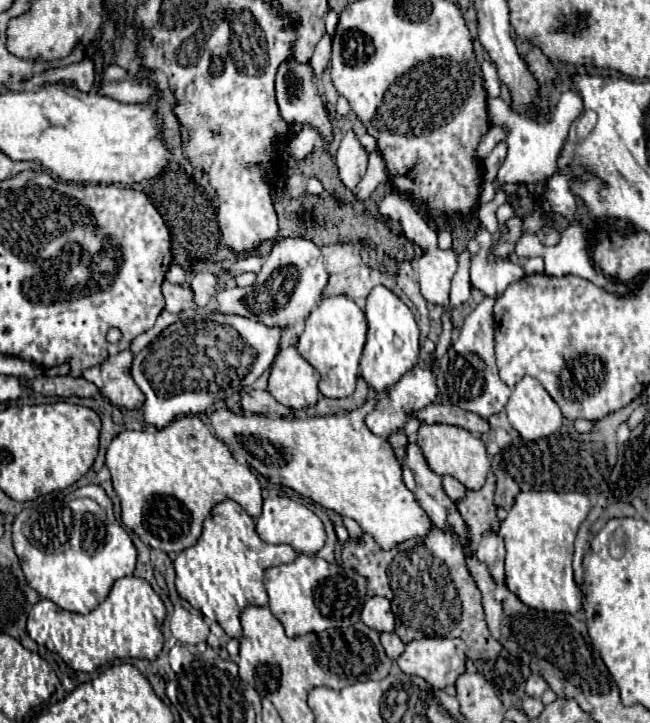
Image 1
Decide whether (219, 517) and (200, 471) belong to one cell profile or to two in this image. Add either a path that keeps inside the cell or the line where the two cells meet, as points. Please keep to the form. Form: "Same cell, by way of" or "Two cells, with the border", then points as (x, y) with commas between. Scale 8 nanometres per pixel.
Two cells, with the border (174, 555), (196, 544), (198, 538), (202, 535), (203, 523), (210, 515), (212, 508), (224, 500), (235, 500), (255, 519)

